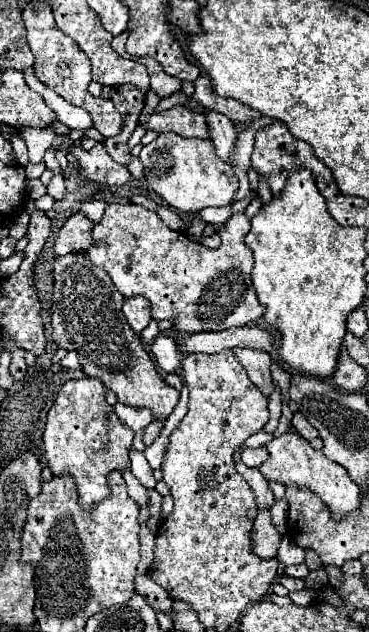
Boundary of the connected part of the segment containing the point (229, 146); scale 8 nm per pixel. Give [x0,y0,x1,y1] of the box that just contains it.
[204,111,238,163]

